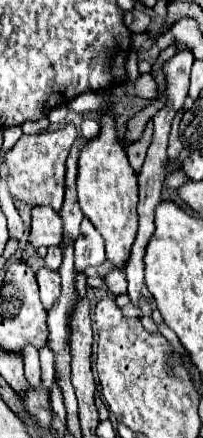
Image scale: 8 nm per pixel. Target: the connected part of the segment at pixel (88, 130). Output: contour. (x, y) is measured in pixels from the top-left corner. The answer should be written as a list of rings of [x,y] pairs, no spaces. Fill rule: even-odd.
[[[84,118],[80,128],[82,128],[82,136],[84,136],[86,140],[92,140],[92,138],[94,138],[94,136],[98,136],[98,132],[100,132],[98,122],[96,122],[96,120],[92,120],[92,118]]]

